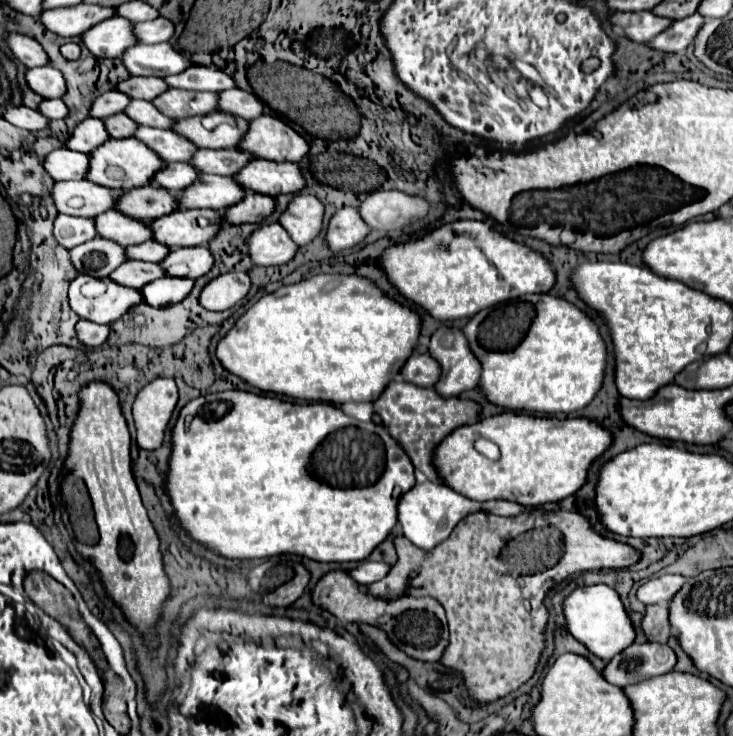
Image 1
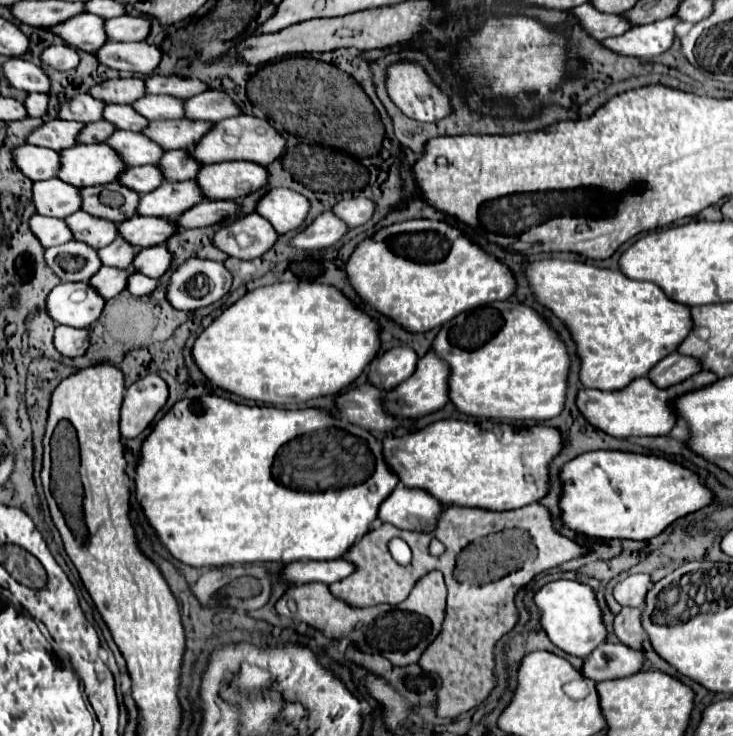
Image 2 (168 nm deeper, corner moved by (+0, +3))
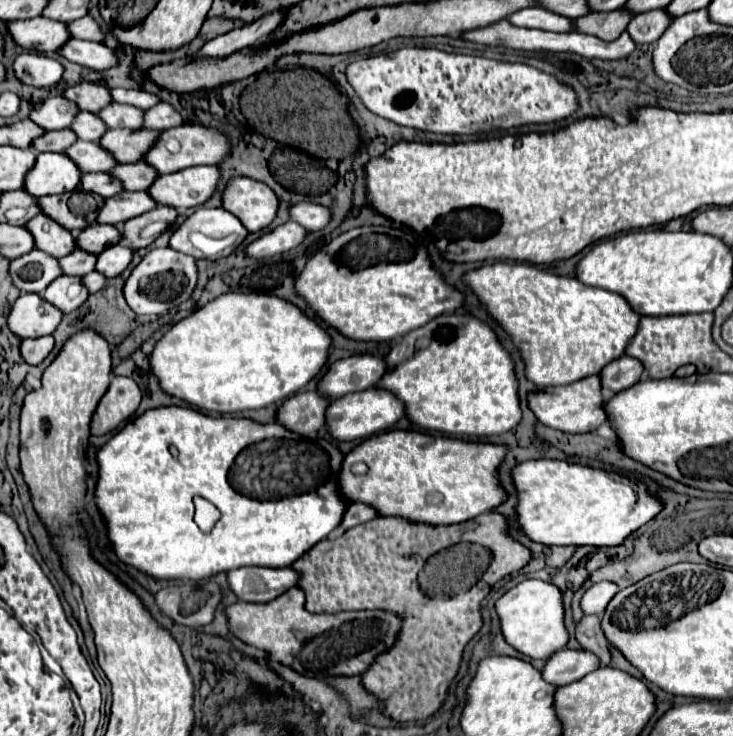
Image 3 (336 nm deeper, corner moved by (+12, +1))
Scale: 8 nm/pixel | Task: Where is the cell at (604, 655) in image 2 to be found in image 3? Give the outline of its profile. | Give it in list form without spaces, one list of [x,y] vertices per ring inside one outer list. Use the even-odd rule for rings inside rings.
[[[562,649],[562,651],[556,651],[556,655],[548,657],[546,665],[542,667],[542,677],[550,685],[560,687],[582,679],[594,669],[598,669],[598,659],[594,655],[588,655],[588,651]]]

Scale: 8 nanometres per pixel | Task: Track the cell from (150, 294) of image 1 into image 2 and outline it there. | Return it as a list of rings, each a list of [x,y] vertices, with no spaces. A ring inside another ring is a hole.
[[[136,273],[128,279],[128,291],[132,295],[138,295],[138,297],[148,297],[154,293],[154,289],[160,285],[158,279],[152,279],[152,277],[146,277],[142,273]]]

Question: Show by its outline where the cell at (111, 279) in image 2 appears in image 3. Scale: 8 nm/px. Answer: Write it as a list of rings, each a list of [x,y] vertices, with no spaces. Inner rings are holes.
[[[60,275],[40,293],[40,297],[50,305],[54,305],[56,309],[60,309],[62,313],[72,313],[84,303],[84,299],[88,297],[88,291],[84,291],[80,277]]]

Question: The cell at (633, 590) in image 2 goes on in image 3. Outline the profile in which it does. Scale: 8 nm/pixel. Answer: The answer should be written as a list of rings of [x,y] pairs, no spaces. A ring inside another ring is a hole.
[[[608,581],[596,583],[590,589],[586,589],[586,593],[580,599],[580,607],[582,607],[584,615],[602,615],[604,607],[608,605],[608,599],[612,599],[612,595],[616,591],[618,591],[618,587]]]

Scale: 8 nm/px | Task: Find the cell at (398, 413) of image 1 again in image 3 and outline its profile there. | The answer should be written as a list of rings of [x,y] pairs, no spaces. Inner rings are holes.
[[[306,391],[306,393],[296,393],[292,397],[288,397],[276,411],[276,423],[286,427],[292,433],[298,435],[310,435],[316,433],[324,427],[324,407],[328,407],[328,401],[332,399],[324,399],[320,397],[316,391]]]

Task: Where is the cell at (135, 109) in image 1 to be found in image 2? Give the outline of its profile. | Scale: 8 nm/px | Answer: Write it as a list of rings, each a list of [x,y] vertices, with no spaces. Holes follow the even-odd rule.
[[[108,105],[108,109],[104,109],[104,119],[112,121],[118,129],[142,131],[148,127],[148,119],[142,117],[132,105]]]

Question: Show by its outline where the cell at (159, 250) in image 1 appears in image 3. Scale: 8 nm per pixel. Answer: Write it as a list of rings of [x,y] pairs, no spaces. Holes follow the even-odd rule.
[[[72,251],[70,255],[64,255],[58,259],[58,265],[64,275],[76,275],[82,277],[92,271],[92,263],[96,263],[96,255],[88,255],[86,251]]]

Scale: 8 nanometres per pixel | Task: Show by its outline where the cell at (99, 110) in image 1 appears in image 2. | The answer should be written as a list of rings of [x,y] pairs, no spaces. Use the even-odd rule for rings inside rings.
[[[76,95],[68,103],[62,105],[58,117],[60,119],[72,119],[72,121],[82,121],[82,123],[94,123],[102,119],[106,103],[100,99],[94,99],[92,95]]]

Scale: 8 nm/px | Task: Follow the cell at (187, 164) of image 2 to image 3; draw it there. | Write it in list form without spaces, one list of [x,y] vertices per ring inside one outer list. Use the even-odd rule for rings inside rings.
[[[142,161],[130,163],[130,165],[118,165],[110,171],[112,177],[116,177],[126,191],[146,191],[150,183],[156,179],[156,173],[152,167],[144,165]]]

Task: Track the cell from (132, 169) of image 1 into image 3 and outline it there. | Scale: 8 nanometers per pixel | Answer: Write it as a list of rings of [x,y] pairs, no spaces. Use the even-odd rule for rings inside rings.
[[[38,153],[36,163],[24,177],[24,191],[32,197],[74,191],[80,175],[80,169],[64,153]]]

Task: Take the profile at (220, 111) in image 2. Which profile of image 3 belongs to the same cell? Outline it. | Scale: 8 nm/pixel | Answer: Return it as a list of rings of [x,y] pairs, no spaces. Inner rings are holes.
[[[158,103],[156,107],[144,111],[146,129],[164,131],[164,129],[172,129],[176,125],[184,125],[184,119],[180,119],[180,115],[176,115],[176,111],[172,111],[172,107],[168,107],[168,103]]]

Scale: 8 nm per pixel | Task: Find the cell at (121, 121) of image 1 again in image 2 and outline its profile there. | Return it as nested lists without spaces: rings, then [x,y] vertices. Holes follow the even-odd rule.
[[[106,119],[96,121],[96,123],[84,127],[84,133],[80,133],[80,143],[100,143],[100,141],[106,141],[114,131],[116,131],[116,125],[112,125],[110,121],[106,121]]]

